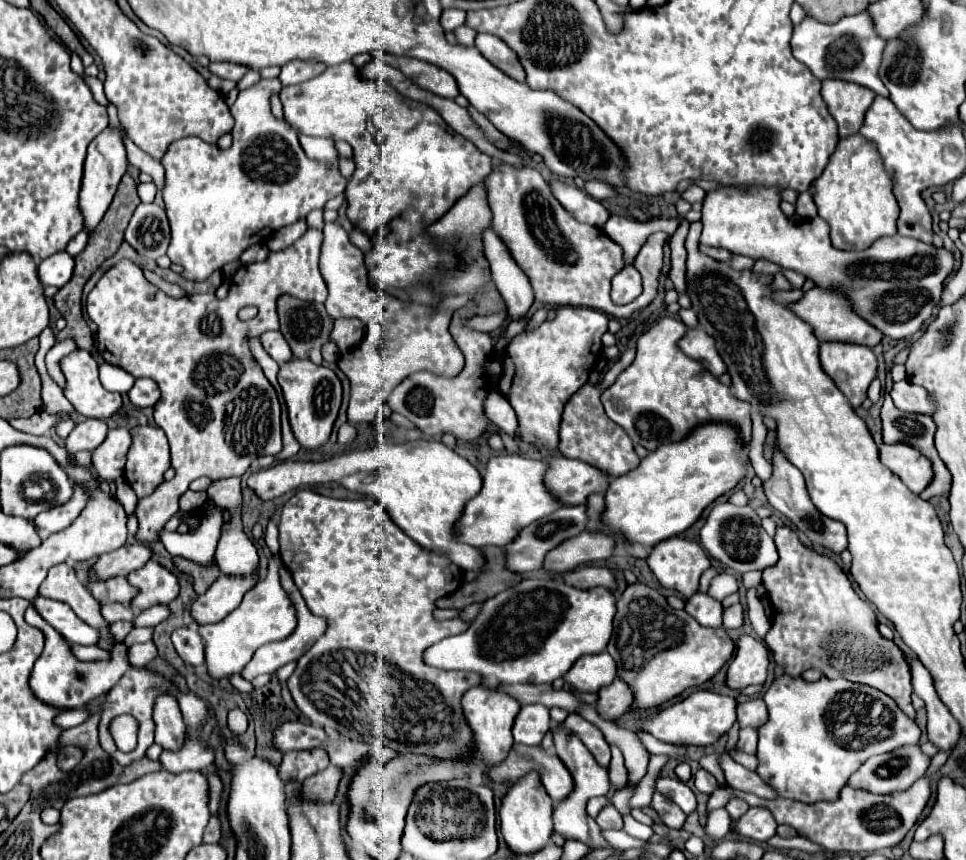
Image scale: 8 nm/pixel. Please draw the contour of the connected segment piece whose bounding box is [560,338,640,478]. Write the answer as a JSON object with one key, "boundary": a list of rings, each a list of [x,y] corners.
{"boundary":[[[634,338],[632,342],[626,346],[626,350],[620,354],[620,360],[604,374],[604,378],[598,384],[590,384],[586,382],[586,386],[582,386],[566,404],[564,414],[562,414],[562,426],[560,426],[560,452],[566,458],[576,458],[582,460],[590,466],[596,466],[600,470],[604,470],[606,474],[610,474],[612,478],[622,476],[630,470],[634,470],[638,466],[638,456],[634,452],[634,446],[630,442],[630,436],[616,424],[612,422],[600,402],[600,396],[606,388],[610,388],[616,380],[616,376],[620,374],[620,370],[624,370],[636,354],[636,346],[634,346]]]}

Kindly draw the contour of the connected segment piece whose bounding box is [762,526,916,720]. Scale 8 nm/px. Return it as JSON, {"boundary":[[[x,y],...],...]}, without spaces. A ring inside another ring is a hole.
{"boundary":[[[786,526],[776,530],[774,542],[780,560],[772,570],[764,570],[762,582],[774,604],[772,628],[764,641],[772,650],[776,664],[784,666],[784,672],[790,676],[800,676],[808,668],[820,668],[826,678],[846,678],[878,688],[914,720],[910,668],[902,658],[902,650],[892,640],[882,638],[876,614],[868,602],[858,598],[850,578],[832,558],[808,550],[798,540],[796,532]],[[852,644],[858,644],[858,648]]]}

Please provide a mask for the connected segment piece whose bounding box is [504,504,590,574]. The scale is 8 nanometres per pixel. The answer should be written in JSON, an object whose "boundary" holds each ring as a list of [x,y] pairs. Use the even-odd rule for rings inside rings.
{"boundary":[[[586,504],[564,506],[564,508],[556,510],[550,516],[536,520],[534,524],[526,526],[512,544],[504,546],[506,548],[506,554],[508,554],[508,568],[514,570],[514,572],[518,572],[518,574],[526,574],[526,572],[532,572],[532,570],[540,570],[546,552],[550,552],[552,548],[556,548],[560,542],[564,542],[568,538],[574,538],[576,534],[584,532],[588,528],[588,522],[590,520],[586,516]]]}

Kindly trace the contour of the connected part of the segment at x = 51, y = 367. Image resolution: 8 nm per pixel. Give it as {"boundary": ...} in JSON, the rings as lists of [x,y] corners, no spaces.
{"boundary":[[[62,340],[62,342],[56,342],[54,348],[46,354],[46,368],[48,368],[50,376],[58,382],[60,388],[64,388],[64,378],[62,378],[62,374],[60,374],[60,370],[58,370],[58,362],[60,362],[64,356],[68,356],[70,352],[74,352],[76,348],[78,348],[78,346],[76,346],[74,340]]]}

